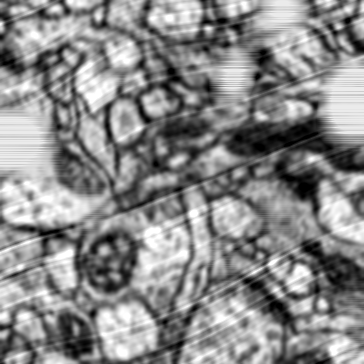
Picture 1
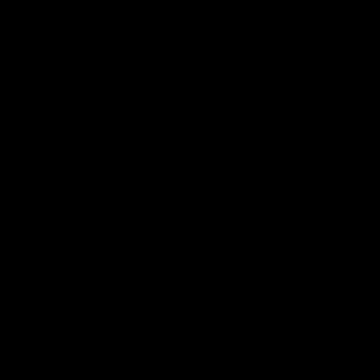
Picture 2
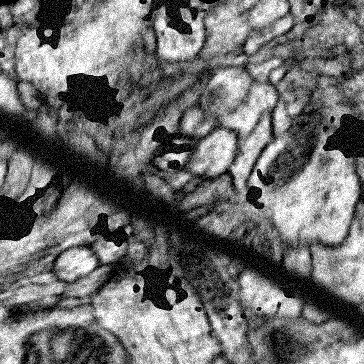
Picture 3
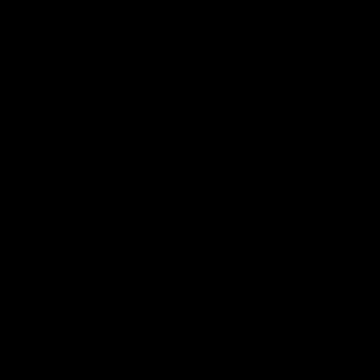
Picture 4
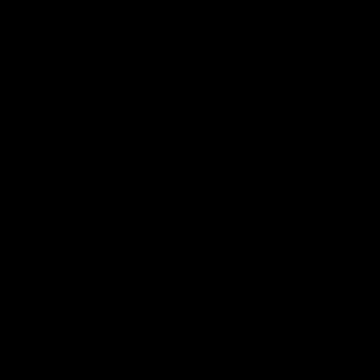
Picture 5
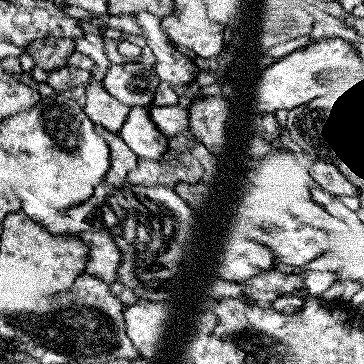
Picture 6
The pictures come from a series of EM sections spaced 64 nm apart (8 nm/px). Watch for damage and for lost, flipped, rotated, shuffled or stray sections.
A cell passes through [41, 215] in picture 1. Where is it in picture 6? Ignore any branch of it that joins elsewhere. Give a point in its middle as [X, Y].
[43, 159]

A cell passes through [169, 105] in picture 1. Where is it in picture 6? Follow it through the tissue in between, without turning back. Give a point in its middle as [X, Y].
[171, 120]

